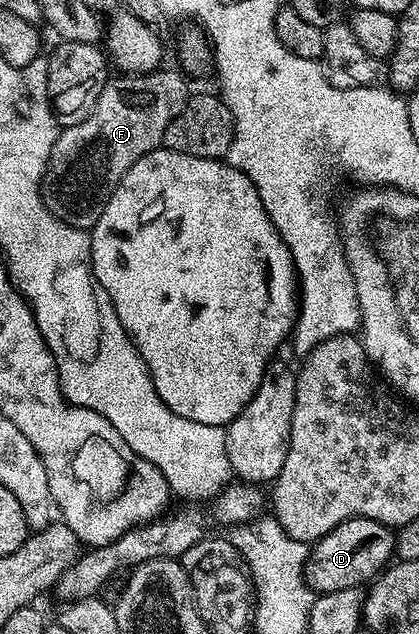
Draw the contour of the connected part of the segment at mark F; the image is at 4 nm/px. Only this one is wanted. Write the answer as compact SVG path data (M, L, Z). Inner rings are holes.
M161 68L151 70L148 74L116 77L113 77L102 88L86 120L73 126L63 127L57 133L56 143L48 157L44 183L40 185L40 194L44 197L48 211L58 220L79 230L91 231L106 200L111 196L114 187L122 180L122 176L142 155L149 154L163 143L166 124L174 116L178 116L178 112L184 107L186 101L186 93L184 94L186 78L179 69Z

